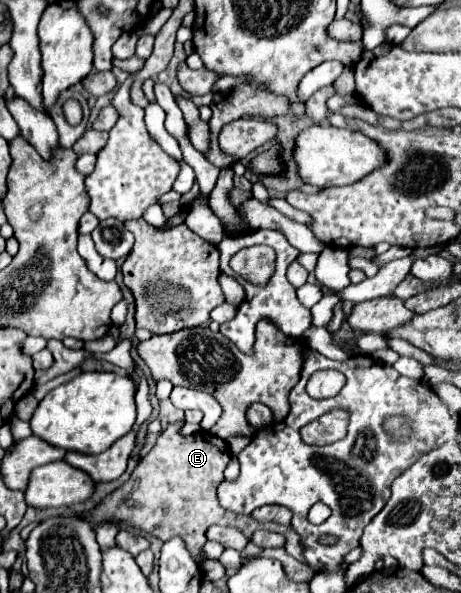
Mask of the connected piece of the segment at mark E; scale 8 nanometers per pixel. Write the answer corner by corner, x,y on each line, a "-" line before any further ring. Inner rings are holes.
170,424
162,434
158,436
154,448
138,462
132,476
124,482
124,486
116,488
104,500
80,514
86,522
92,526
98,526
102,522
116,522
126,524
130,528
144,530
162,542
168,542
174,536
184,538
188,552
194,556
194,560
200,564
200,548
206,542
206,530
212,524
220,526
234,526
238,528
246,538
252,538
256,530
272,530
286,536
285,550
296,560
302,560
302,546
300,536
294,534
290,526
274,524
274,522
256,522
252,516
238,516
234,512
228,512
220,508
216,498
216,486
222,480
224,468
230,462
230,450
226,440
210,434
210,432
196,432
192,436
180,436
178,434
180,424

